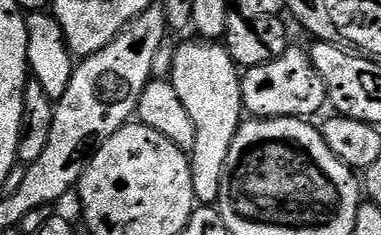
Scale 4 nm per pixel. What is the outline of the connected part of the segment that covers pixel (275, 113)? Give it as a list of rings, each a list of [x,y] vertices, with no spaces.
[[[289,47],[280,57],[274,57],[269,63],[250,66],[241,77],[241,95],[243,96],[244,110],[252,118],[257,117],[301,117],[304,119],[314,118],[314,113],[319,113],[328,104],[327,88],[317,75],[317,67],[313,67],[310,52],[306,48],[295,49]]]

